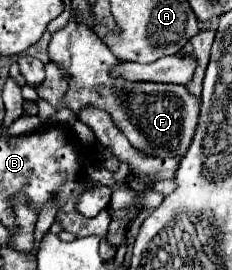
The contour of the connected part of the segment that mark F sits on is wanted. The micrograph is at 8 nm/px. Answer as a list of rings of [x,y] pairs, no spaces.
[[[75,19],[65,29],[53,33],[49,43],[49,59],[61,63],[69,73],[69,89],[61,103],[79,115],[85,107],[97,107],[111,115],[115,127],[129,139],[129,143],[151,157],[183,157],[191,145],[197,117],[199,99],[187,91],[185,85],[167,83],[135,83],[111,73],[113,67],[121,65],[111,49],[85,25],[77,25]]]

